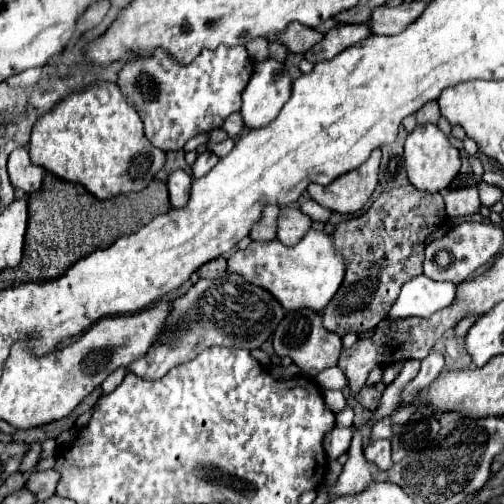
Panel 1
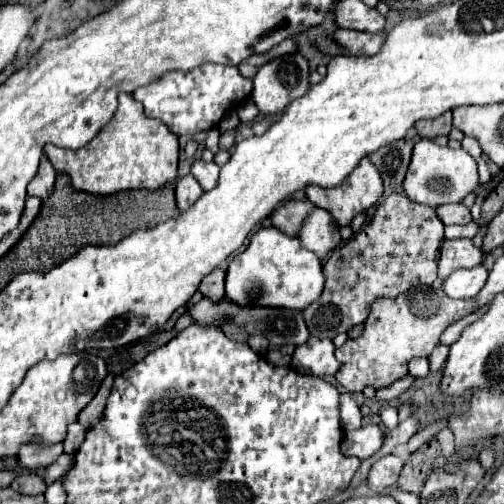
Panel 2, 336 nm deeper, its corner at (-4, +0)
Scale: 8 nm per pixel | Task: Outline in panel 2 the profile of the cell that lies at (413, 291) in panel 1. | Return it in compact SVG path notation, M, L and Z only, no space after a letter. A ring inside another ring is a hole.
M475 266L471 270L457 270L443 282L443 290L449 298L473 298L487 282L485 266Z

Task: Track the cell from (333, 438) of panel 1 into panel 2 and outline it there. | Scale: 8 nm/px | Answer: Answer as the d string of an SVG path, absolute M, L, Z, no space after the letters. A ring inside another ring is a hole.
M377 424L363 426L359 430L345 434L345 438L341 442L341 452L345 456L355 456L359 460L365 460L383 446L383 438L385 438L385 434L381 432L381 428Z

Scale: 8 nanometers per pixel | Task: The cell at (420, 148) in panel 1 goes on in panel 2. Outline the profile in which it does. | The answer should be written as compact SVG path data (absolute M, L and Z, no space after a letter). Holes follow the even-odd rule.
M421 138L413 148L413 158L403 180L403 190L413 202L437 208L441 204L461 202L467 194L475 190L477 184L477 162L463 148L453 150L449 146L437 146L435 142Z

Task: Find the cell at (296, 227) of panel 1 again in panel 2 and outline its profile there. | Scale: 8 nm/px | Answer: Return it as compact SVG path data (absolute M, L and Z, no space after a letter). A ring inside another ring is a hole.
M315 208L309 214L309 218L305 220L305 224L301 228L299 238L301 238L303 246L309 248L311 252L315 252L321 260L325 260L329 256L329 252L335 250L343 242L343 238L339 236L339 224L323 208Z

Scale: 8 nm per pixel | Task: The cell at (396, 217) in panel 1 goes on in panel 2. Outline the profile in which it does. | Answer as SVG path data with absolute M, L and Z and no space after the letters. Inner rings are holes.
M405 194L387 196L377 206L373 220L325 260L323 294L303 310L311 336L335 338L339 332L363 324L375 298L395 298L415 284L433 284L437 280L437 252L441 242L443 222L433 208L415 204Z

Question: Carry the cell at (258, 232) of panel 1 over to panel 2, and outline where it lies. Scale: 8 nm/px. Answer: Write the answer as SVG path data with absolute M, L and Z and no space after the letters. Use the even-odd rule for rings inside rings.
M289 200L283 206L279 206L273 216L271 222L275 228L279 228L281 232L289 234L289 236L297 236L303 222L307 220L307 216L311 214L315 206L307 200Z

